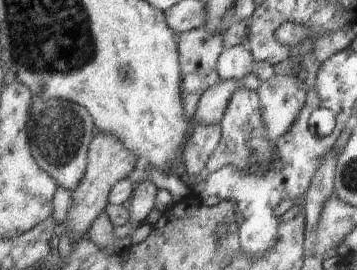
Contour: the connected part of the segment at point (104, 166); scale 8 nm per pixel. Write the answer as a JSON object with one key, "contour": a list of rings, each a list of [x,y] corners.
{"contour":[[[96,130],[90,142],[87,161],[86,173],[80,185],[72,192],[72,207],[62,226],[70,235],[72,242],[84,237],[84,233],[90,229],[94,219],[105,211],[106,205],[109,204],[108,197],[112,187],[119,181],[125,180],[136,167],[139,167],[138,155],[126,151],[124,145],[118,139],[114,139],[114,135],[100,133],[99,130]]]}

